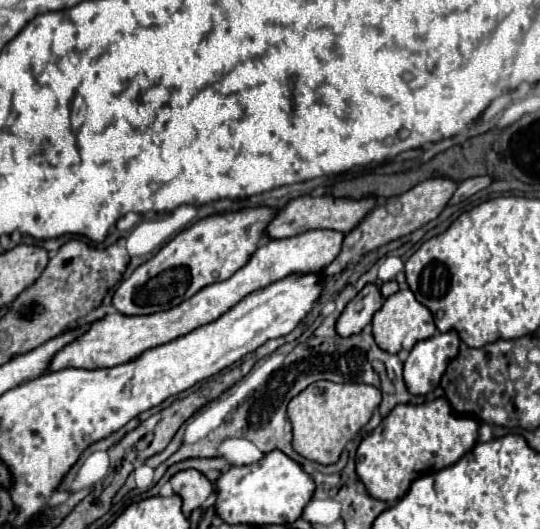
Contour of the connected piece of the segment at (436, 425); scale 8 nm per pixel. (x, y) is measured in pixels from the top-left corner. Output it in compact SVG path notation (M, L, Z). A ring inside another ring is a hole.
M435 398L425 404L401 404L361 440L355 456L355 472L369 496L395 504L407 494L415 478L447 468L467 454L477 442L477 432L479 424L473 418L451 414L445 398Z

